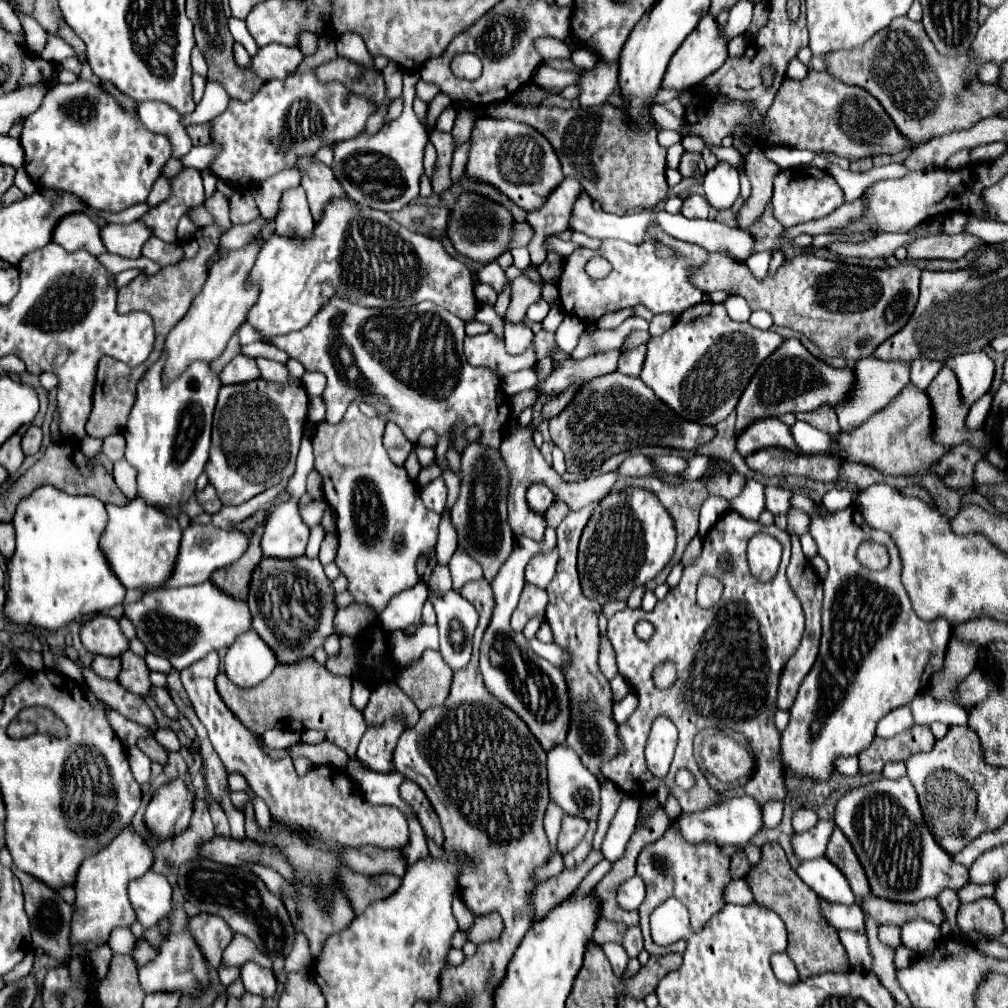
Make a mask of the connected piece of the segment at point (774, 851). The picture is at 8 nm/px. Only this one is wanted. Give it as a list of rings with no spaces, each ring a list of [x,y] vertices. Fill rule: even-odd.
[[[778,844],[762,846],[762,862],[746,876],[754,900],[770,910],[774,910],[788,930],[788,956],[796,964],[800,980],[806,980],[824,972],[846,972],[848,956],[838,940],[838,930],[826,922],[820,910],[818,896],[810,890],[798,874],[790,868],[784,850]]]

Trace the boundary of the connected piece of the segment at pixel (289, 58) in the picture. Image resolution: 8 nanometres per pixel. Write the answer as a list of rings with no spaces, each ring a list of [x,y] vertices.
[[[268,44],[260,48],[260,52],[252,58],[252,70],[262,80],[284,80],[286,76],[298,70],[304,54],[298,48],[290,48],[284,44]]]

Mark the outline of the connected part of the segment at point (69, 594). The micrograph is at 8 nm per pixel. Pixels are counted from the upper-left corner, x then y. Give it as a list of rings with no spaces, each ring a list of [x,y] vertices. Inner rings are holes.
[[[40,486],[18,504],[16,526],[16,552],[8,562],[10,590],[6,594],[4,614],[18,624],[32,624],[46,630],[58,630],[82,616],[100,614],[116,604],[122,604],[126,588],[114,576],[108,560],[100,550],[100,536],[106,528],[106,508],[94,496],[68,496],[54,486]]]

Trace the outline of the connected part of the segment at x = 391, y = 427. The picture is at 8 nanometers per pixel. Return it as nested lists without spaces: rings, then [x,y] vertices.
[[[388,422],[385,426],[383,445],[386,448],[386,452],[388,452],[388,456],[390,456],[390,460],[396,465],[403,465],[413,451],[412,443],[394,422]]]

